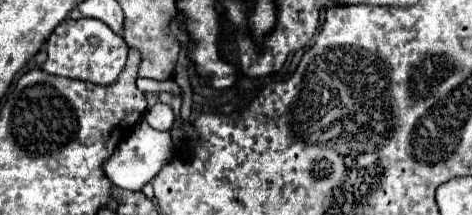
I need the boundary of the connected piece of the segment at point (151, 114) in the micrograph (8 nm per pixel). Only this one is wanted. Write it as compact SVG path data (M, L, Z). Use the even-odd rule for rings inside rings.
M157 102L153 108L149 108L145 112L145 120L155 128L155 130L171 130L173 126L173 120L175 120L175 114L171 110L171 106L163 104L163 102Z

